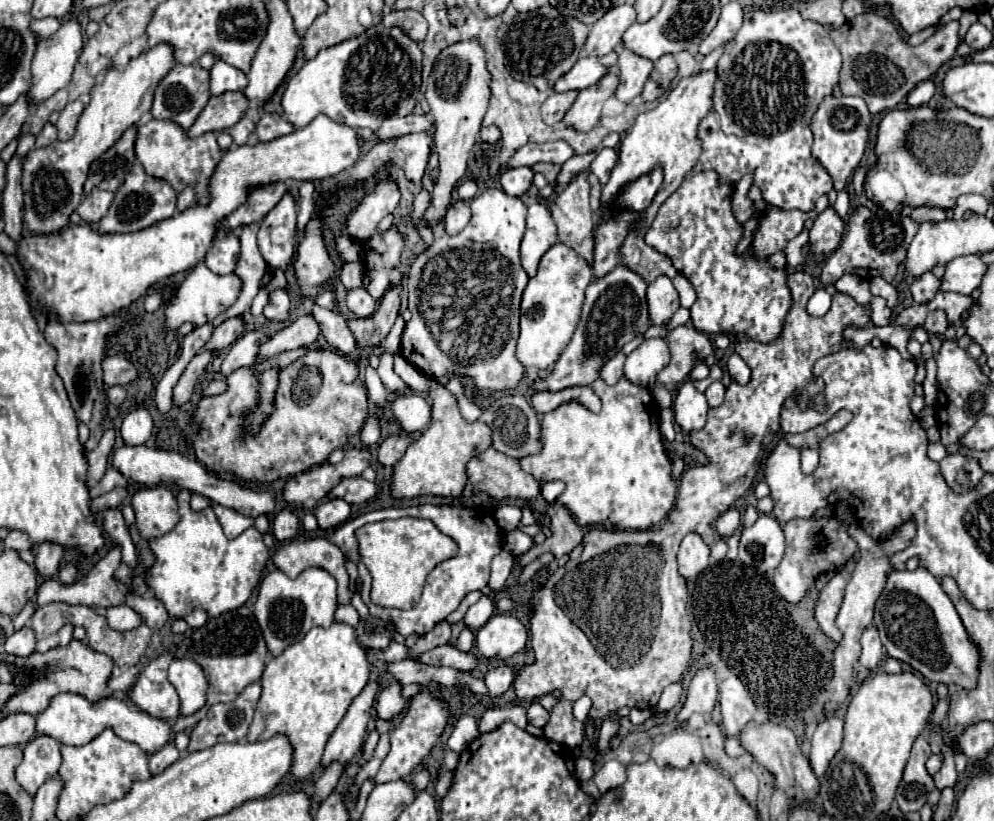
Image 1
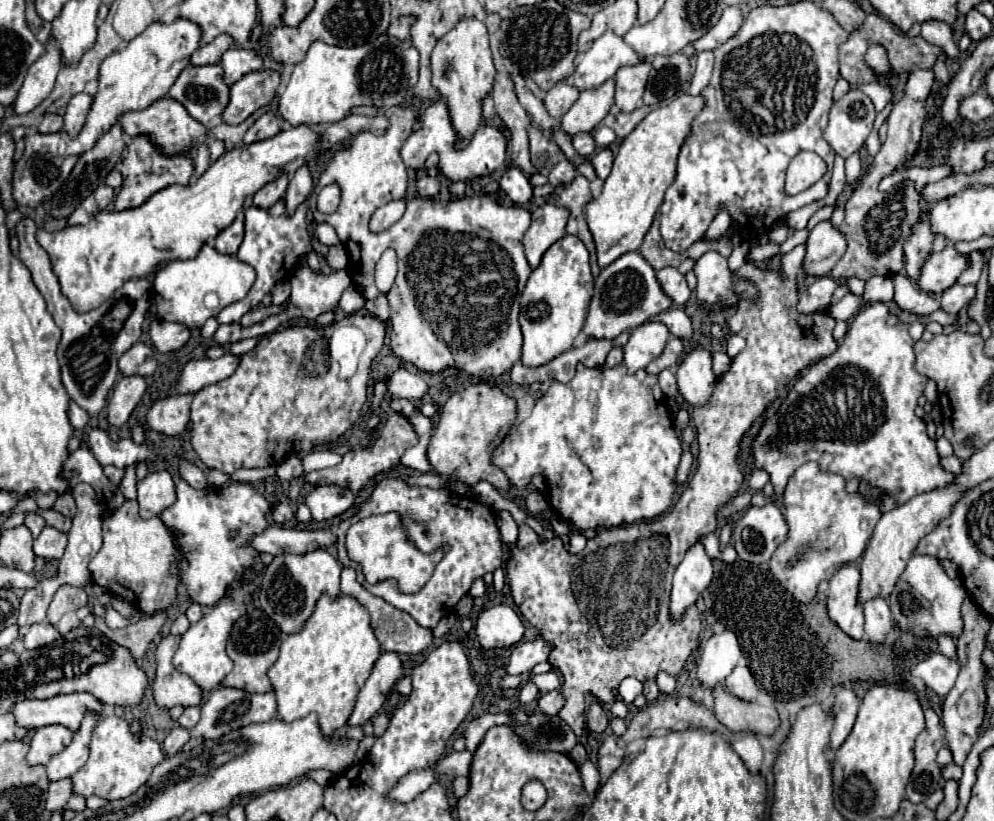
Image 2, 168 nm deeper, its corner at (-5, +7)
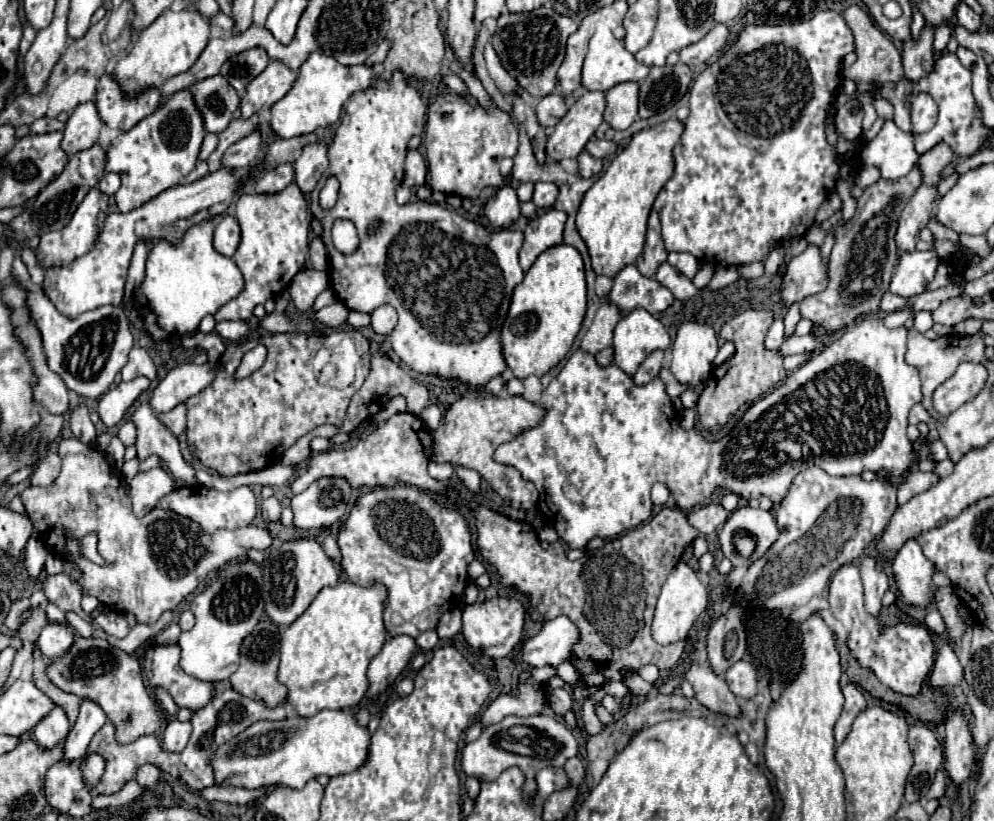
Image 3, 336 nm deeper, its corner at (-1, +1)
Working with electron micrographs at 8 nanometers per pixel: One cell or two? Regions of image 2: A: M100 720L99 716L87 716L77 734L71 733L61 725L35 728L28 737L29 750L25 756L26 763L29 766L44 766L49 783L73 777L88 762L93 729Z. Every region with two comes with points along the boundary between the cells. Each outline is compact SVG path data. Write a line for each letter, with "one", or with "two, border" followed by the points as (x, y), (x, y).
A: two, border (74, 734), (66, 747), (55, 755), (45, 767)

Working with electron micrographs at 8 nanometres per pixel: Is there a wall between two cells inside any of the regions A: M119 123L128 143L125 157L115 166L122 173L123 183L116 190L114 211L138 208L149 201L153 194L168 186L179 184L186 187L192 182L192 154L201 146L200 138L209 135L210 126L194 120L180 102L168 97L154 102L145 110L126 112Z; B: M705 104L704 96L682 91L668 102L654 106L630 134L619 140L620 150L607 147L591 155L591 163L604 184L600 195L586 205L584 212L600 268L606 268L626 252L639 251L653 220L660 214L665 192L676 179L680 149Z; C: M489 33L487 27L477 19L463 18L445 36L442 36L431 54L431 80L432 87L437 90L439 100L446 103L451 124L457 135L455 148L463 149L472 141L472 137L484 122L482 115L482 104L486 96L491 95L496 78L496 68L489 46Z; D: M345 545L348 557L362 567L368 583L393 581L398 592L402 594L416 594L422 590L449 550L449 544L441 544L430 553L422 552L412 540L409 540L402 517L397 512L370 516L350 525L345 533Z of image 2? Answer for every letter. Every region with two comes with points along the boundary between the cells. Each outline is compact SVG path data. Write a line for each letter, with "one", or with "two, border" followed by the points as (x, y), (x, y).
A: two, border (128, 140), (138, 135), (145, 135), (163, 154), (168, 156), (179, 154), (191, 155)
B: two, border (615, 150), (611, 169), (604, 181)
C: one
D: one

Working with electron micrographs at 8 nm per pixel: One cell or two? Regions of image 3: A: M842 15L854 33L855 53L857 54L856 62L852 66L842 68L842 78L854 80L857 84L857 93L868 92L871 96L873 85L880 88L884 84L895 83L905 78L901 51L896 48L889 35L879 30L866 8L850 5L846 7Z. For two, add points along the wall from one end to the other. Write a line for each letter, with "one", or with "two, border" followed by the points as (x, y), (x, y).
A: one

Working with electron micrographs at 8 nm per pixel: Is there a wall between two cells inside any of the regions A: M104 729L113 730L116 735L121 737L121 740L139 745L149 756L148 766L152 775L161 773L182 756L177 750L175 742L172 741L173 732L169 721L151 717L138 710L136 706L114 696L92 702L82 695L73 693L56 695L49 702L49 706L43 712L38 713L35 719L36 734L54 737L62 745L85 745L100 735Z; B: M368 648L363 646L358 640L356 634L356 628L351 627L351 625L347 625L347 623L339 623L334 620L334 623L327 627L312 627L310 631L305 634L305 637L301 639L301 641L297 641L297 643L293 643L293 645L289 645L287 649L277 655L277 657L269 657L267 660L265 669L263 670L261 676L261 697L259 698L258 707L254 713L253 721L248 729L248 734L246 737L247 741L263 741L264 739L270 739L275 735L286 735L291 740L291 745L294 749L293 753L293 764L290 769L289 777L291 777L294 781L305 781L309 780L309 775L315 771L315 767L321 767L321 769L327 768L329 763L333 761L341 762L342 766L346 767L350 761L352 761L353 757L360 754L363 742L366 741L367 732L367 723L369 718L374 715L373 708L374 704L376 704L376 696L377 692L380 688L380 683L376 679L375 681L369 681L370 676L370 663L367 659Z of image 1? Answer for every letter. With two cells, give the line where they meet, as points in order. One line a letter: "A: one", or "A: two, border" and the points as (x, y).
A: two, border (171, 740), (160, 747), (149, 756)
B: two, border (368, 680), (352, 699), (342, 718), (328, 737), (321, 755), (321, 766)

